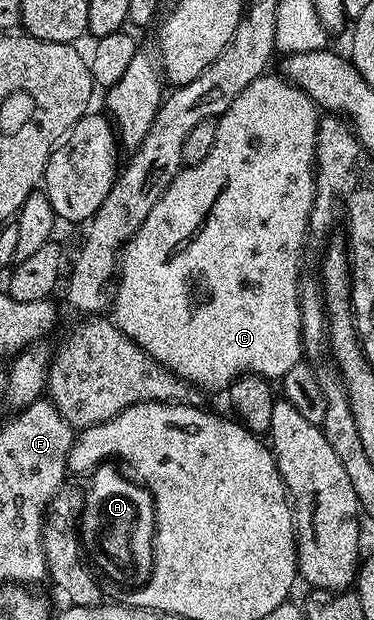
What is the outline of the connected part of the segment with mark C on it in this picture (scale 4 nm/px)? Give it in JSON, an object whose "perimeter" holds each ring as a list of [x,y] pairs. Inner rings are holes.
{"perimeter":[[[265,74],[259,76],[216,120],[214,146],[202,162],[181,167],[180,173],[170,182],[170,186],[154,202],[146,222],[122,249],[118,261],[118,279],[114,284],[114,295],[110,300],[110,319],[126,338],[150,354],[174,375],[187,380],[189,385],[200,388],[227,389],[237,376],[252,372],[255,376],[282,378],[290,366],[301,363],[303,353],[302,314],[299,310],[299,284],[302,275],[300,259],[304,256],[304,242],[309,239],[308,219],[315,198],[316,188],[316,135],[319,132],[321,113],[314,101],[283,75]]]}

